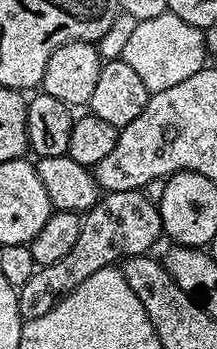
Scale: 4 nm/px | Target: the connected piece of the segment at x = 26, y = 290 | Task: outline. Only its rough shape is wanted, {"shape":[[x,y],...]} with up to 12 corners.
{"shape":[[142,190],[108,191],[73,249],[18,288],[24,321],[45,317],[93,273],[146,255],[163,235]]}

